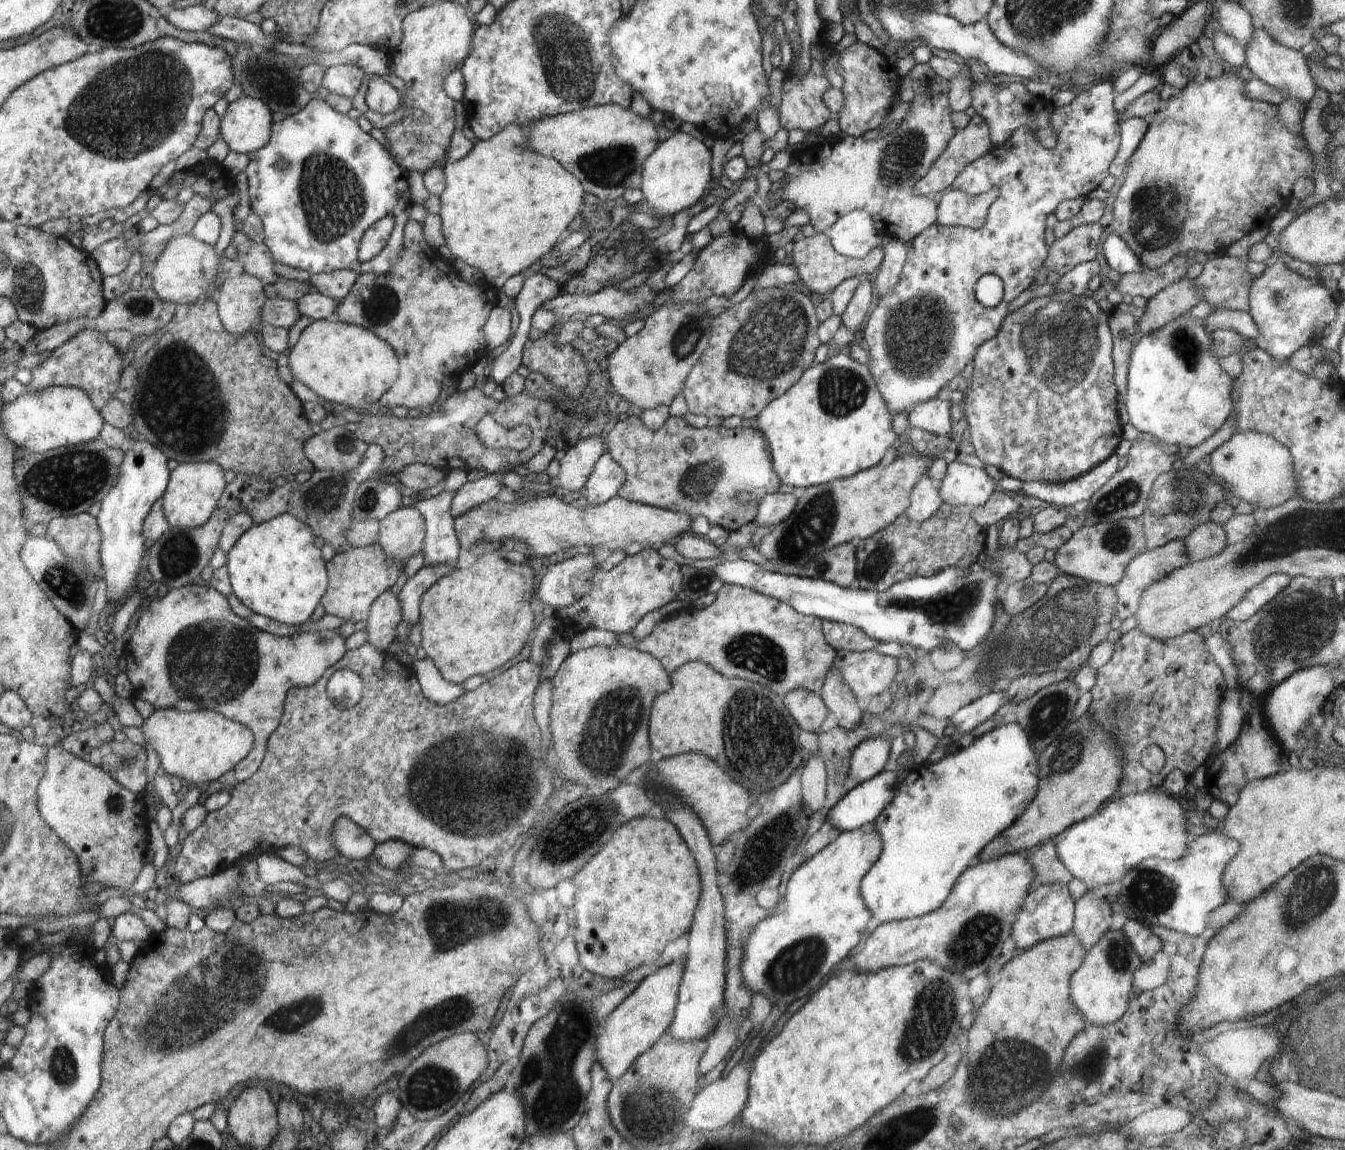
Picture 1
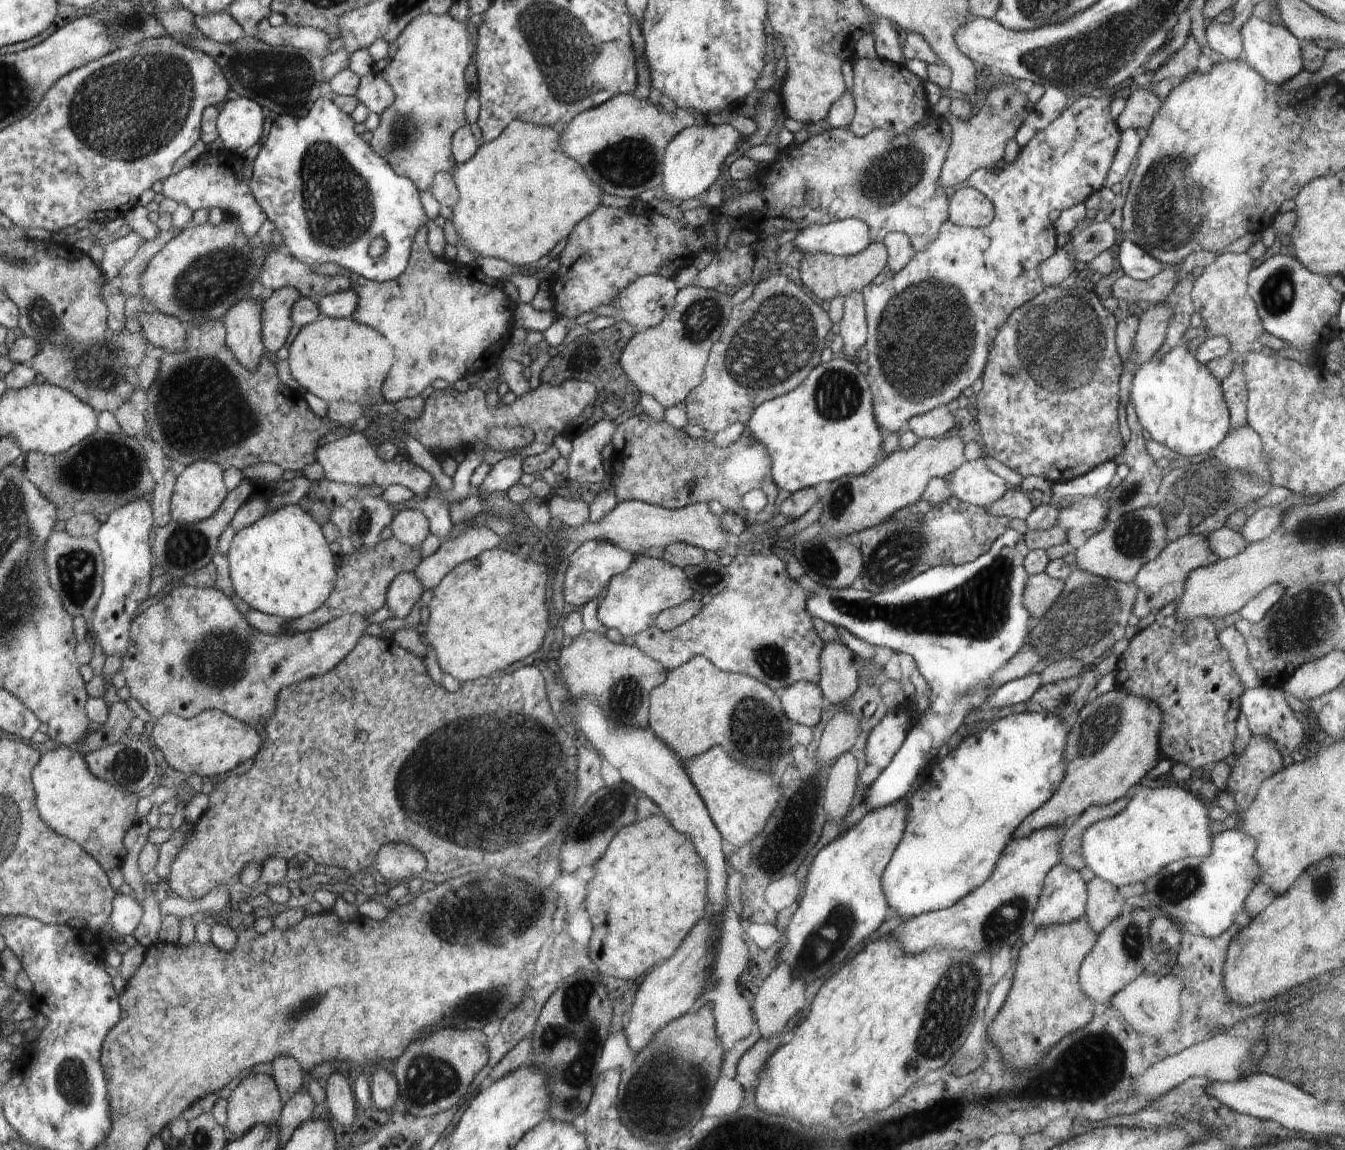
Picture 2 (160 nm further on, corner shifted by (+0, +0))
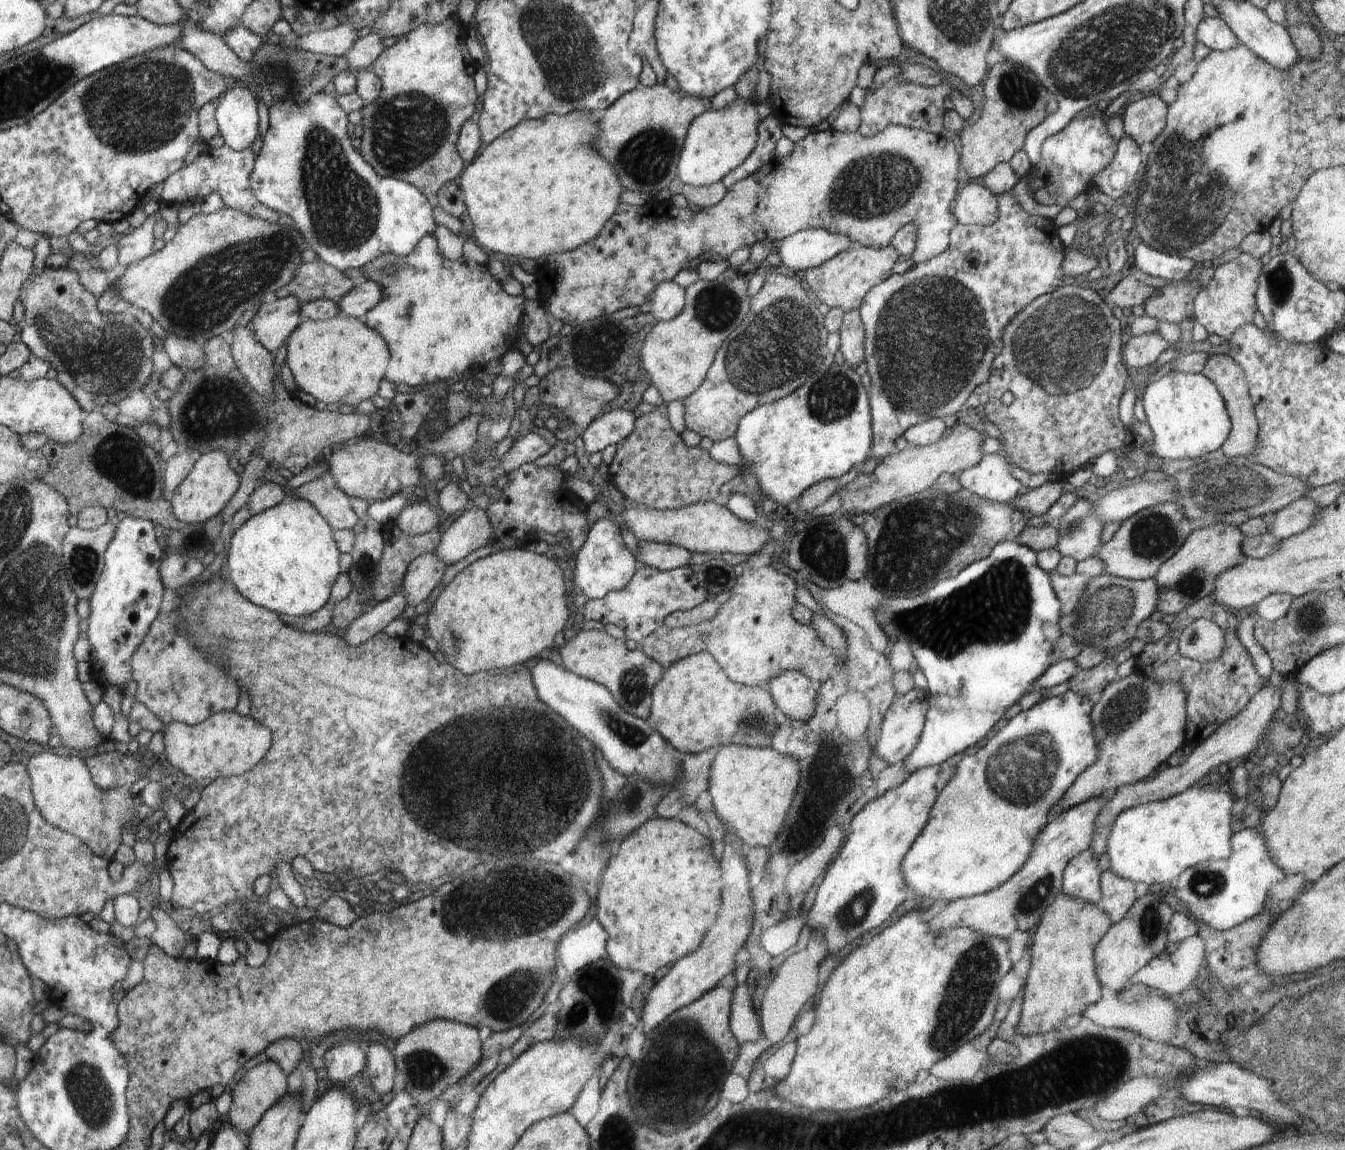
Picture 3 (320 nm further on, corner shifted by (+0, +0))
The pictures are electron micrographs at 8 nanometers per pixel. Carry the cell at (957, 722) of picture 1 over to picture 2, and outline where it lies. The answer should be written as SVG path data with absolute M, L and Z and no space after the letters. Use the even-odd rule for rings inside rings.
M1040 672L1008 681L990 695L985 709L1006 708L1026 702L1043 685Z

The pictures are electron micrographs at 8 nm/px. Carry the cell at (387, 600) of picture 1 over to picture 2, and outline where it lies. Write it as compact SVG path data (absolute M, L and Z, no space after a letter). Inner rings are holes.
M414 571L396 576L387 590L387 605L395 617L405 618L420 600L425 588Z

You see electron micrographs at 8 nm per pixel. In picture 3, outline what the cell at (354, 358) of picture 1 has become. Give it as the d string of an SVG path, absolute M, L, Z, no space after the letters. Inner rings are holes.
M339 313L330 320L306 319L286 342L290 367L299 390L329 408L349 410L376 394L382 374L390 364L390 350L376 330L349 315Z

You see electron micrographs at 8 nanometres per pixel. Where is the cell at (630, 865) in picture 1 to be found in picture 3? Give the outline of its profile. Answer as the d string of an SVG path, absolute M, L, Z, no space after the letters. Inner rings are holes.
M655 816L654 818L646 820L646 822L636 828L636 830L630 832L621 845L616 847L618 854L608 861L608 866L606 866L606 870L604 870L604 874L602 874L602 883L599 884L599 890L596 892L595 899L598 911L596 918L601 924L601 927L608 933L604 950L606 950L607 959L610 960L614 966L618 966L619 969L640 970L640 972L644 972L648 977L653 975L656 970L660 970L662 966L668 966L668 964L672 964L672 962L677 962L687 954L694 953L702 946L703 939L706 938L706 934L713 928L719 917L722 905L720 894L723 892L723 882L720 880L723 870L721 869L721 864L716 862L716 858L714 858L714 854L712 854L712 848L710 848L708 844L701 831L697 831L683 821Z

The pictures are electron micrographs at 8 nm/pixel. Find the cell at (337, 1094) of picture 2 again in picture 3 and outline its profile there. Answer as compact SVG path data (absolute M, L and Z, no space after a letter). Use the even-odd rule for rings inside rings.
M354 1040L330 1048L323 1058L328 1078L335 1087L344 1086L352 1076L363 1074L367 1065L367 1057Z

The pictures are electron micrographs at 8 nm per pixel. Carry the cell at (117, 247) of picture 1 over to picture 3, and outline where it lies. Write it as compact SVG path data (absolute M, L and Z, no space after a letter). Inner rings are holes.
M156 211L146 218L146 222L140 228L132 230L130 234L118 240L116 246L118 246L118 265L120 267L126 268L138 264L140 260L152 254L153 227L161 219L161 215Z

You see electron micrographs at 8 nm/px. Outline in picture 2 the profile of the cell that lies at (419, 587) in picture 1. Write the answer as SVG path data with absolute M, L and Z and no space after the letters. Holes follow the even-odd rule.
M470 525L466 530L456 530L449 539L441 541L441 545L436 552L422 560L421 564L413 571L422 581L424 591L436 588L440 581L454 568L462 562L475 559L481 552L496 549L499 544L499 536L486 525Z

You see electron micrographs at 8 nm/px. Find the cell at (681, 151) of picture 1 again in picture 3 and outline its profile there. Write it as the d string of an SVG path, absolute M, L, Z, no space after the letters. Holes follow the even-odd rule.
M737 99L726 108L708 110L689 126L685 145L678 156L677 178L684 186L710 186L721 182L726 174L737 169L752 154L758 138L760 114L756 103Z

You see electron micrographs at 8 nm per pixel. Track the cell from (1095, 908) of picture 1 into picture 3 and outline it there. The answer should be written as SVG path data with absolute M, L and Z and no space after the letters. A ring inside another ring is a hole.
M1110 870L1101 872L1101 899L1096 904L1113 923L1120 922L1136 902L1135 882Z

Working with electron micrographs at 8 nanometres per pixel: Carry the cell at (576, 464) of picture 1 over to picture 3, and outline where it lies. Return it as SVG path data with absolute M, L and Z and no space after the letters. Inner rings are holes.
M614 408L600 418L596 418L580 435L586 453L588 455L602 453L608 446L617 446L631 435L635 421L634 411L622 410L622 408Z

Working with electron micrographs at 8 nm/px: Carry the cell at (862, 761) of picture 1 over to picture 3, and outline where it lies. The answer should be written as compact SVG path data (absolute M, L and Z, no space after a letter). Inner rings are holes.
M912 689L892 701L880 724L880 738L876 742L879 758L889 765L904 761L918 744L927 708L927 694L922 690Z

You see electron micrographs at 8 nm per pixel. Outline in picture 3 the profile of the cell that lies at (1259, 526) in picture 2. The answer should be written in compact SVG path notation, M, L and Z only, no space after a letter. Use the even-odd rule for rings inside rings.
M1298 498L1292 504L1284 506L1282 510L1274 512L1276 515L1270 522L1268 532L1279 539L1301 534L1314 524L1318 512L1320 506L1314 500L1310 502L1310 498Z

